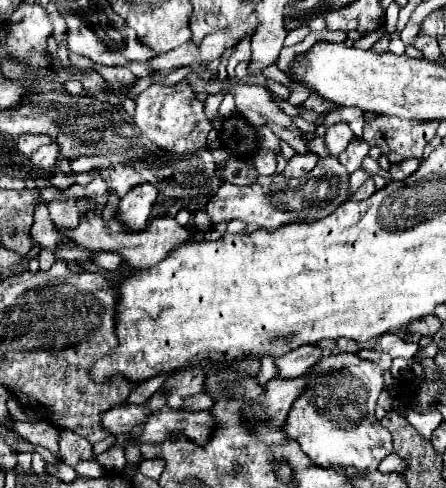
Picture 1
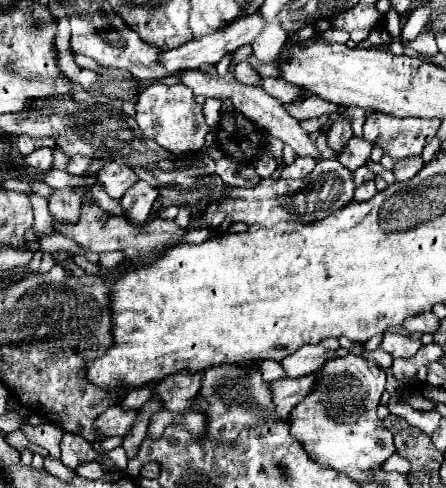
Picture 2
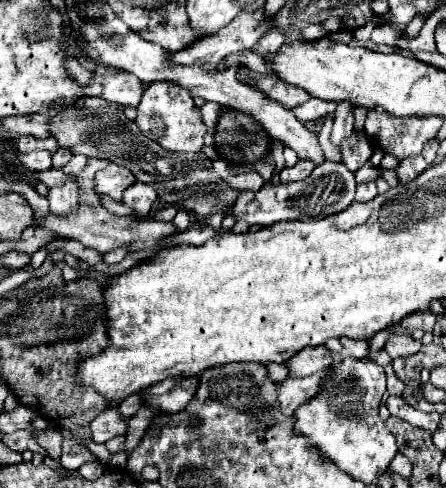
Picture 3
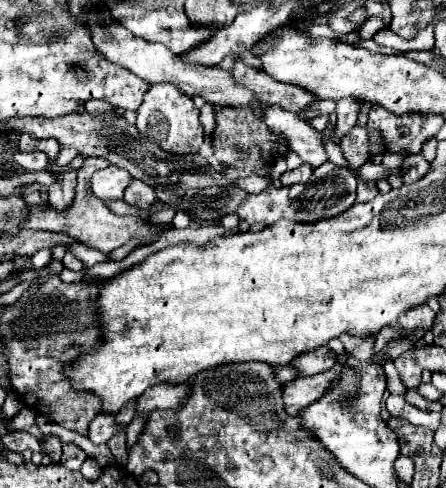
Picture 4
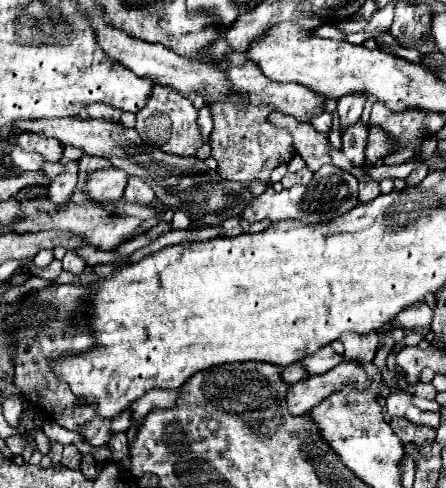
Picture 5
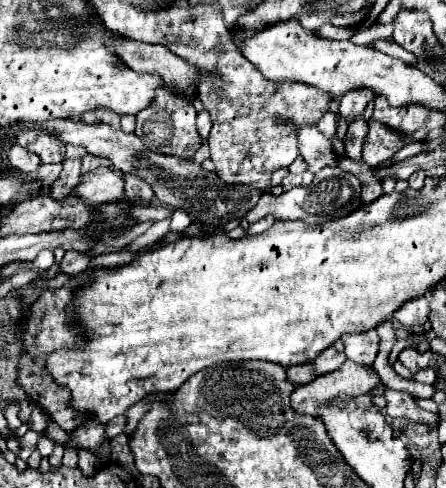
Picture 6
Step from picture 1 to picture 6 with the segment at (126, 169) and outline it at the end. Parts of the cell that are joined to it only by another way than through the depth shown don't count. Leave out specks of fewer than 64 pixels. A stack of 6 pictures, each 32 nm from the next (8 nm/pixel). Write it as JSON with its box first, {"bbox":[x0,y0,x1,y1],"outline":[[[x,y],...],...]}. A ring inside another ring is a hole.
{"bbox":[74,168,124,206],"outline":[[[96,168],[82,174],[82,180],[76,184],[74,194],[88,200],[92,206],[120,200],[124,194],[122,172],[114,168]]]}

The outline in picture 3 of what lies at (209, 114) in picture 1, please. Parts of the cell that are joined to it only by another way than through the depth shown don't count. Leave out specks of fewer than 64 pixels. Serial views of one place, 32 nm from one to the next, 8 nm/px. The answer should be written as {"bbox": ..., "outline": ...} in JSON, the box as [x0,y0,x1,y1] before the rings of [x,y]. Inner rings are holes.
{"bbox":[202,102,222,134],"outline":[[[206,102],[206,104],[202,106],[202,122],[206,124],[208,134],[214,132],[214,126],[216,126],[216,120],[218,120],[218,110],[220,110],[220,108],[222,108],[222,106],[218,106],[216,102]]]}

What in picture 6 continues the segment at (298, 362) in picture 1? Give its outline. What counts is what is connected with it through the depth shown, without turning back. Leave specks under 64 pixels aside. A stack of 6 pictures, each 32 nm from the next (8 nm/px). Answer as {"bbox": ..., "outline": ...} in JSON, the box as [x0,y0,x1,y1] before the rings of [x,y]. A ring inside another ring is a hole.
{"bbox":[314,346,346,374],"outline":[[[332,346],[328,350],[324,350],[314,362],[314,370],[316,374],[328,374],[328,372],[334,372],[336,368],[340,368],[342,364],[346,362],[346,354],[344,352],[336,352]]]}

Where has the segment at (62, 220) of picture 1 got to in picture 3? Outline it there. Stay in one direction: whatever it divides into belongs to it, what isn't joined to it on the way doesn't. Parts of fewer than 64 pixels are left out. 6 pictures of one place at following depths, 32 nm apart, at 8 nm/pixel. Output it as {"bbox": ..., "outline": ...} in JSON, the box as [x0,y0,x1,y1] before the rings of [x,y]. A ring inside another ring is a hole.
{"bbox":[48,174,78,216],"outline":[[[68,174],[68,180],[64,186],[54,186],[48,190],[48,202],[50,212],[56,216],[70,216],[70,212],[76,210],[78,188],[76,188],[76,176]]]}

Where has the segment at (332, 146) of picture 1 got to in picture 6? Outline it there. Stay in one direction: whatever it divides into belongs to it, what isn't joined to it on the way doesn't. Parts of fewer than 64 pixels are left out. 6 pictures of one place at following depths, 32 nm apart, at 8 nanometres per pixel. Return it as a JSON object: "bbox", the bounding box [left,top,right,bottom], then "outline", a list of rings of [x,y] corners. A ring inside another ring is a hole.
{"bbox":[340,88,374,122],"outline":[[[360,88],[360,92],[346,92],[340,100],[340,114],[350,122],[364,112],[370,100],[374,100],[374,96],[368,92],[368,88]]]}

